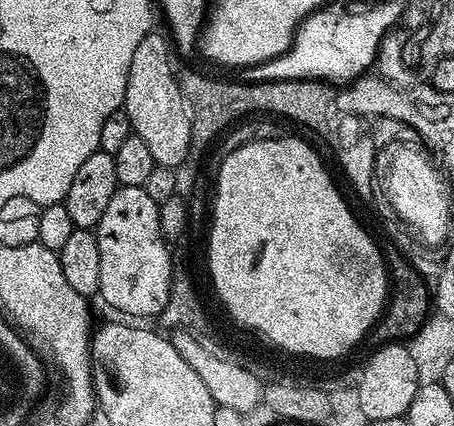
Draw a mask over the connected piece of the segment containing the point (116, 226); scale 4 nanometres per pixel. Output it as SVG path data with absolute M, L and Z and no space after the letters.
M127 186L118 187L117 192L107 205L107 211L103 218L99 218L97 227L97 241L99 242L99 293L100 299L105 299L117 312L122 312L122 317L137 318L133 316L160 317L161 311L167 306L171 286L173 285L173 269L175 261L169 257L170 245L167 243L161 227L159 226L159 214L161 209L147 194L144 188Z

